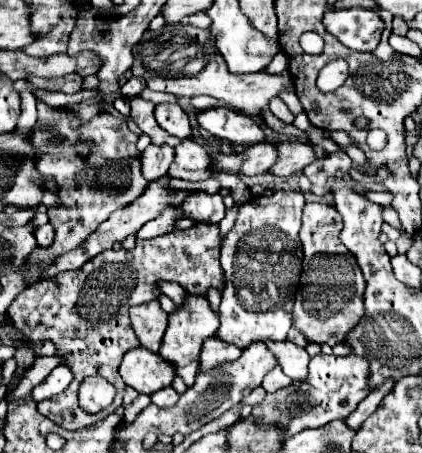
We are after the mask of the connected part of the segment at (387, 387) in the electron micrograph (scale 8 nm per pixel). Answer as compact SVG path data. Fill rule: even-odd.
M385 382L375 392L371 392L365 400L361 400L361 404L357 406L357 410L347 418L347 424L349 424L349 428L353 428L353 432L357 432L357 428L361 428L361 424L377 410L379 402L391 392L391 388L393 388L393 382Z

